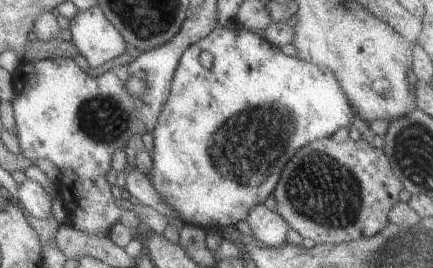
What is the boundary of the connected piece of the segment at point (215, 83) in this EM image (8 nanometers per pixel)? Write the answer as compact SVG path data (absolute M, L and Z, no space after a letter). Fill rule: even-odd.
M217 27L199 42L191 45L180 58L172 78L169 98L167 102L164 102L157 126L152 132L154 136L154 153L151 155L153 168L147 178L154 184L157 192L184 216L185 222L191 222L191 224L205 228L205 230L211 225L217 225L218 227L235 226L239 220L246 220L249 211L254 206L263 204L273 194L285 164L289 162L289 158L301 146L305 146L313 140L318 141L325 137L331 137L339 128L347 128L348 130L353 128L353 117L355 115L356 112L350 98L344 93L337 77L327 67L285 55L280 47L271 44L261 34L249 29L234 27L222 29ZM201 52L209 52L213 56L214 60L211 68L204 68L199 63Z

